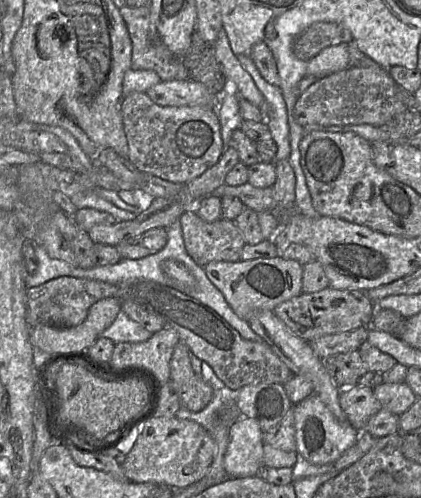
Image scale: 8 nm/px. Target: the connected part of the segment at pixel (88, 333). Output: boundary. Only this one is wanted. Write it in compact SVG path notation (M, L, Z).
M103 298L94 303L86 319L79 325L70 328L56 328L46 324L29 327L29 337L33 346L49 353L45 361L68 357L90 357L88 349L101 336L117 317L121 310L121 301L116 298Z

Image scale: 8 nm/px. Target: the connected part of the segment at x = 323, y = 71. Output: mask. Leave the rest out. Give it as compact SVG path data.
M346 43L324 48L307 61L307 76L323 78L350 67L350 57Z

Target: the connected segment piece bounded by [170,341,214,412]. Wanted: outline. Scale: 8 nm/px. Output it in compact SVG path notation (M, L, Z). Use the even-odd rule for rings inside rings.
M183 341L175 346L170 380L178 392L181 405L191 412L199 412L210 403L214 388L194 372L188 351Z

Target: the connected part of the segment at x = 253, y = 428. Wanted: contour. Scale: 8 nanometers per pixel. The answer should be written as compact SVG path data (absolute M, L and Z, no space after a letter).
M242 416L230 428L225 470L230 477L258 476L263 462L263 431L255 419Z

